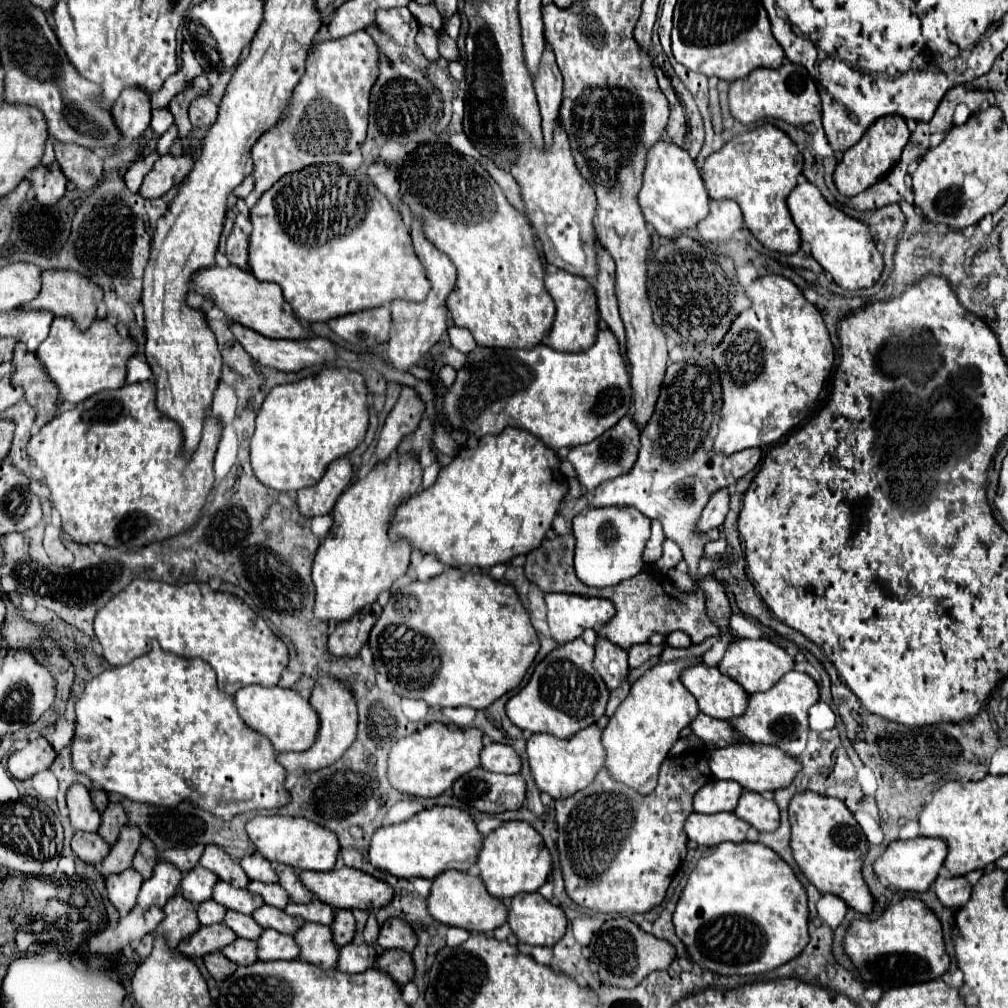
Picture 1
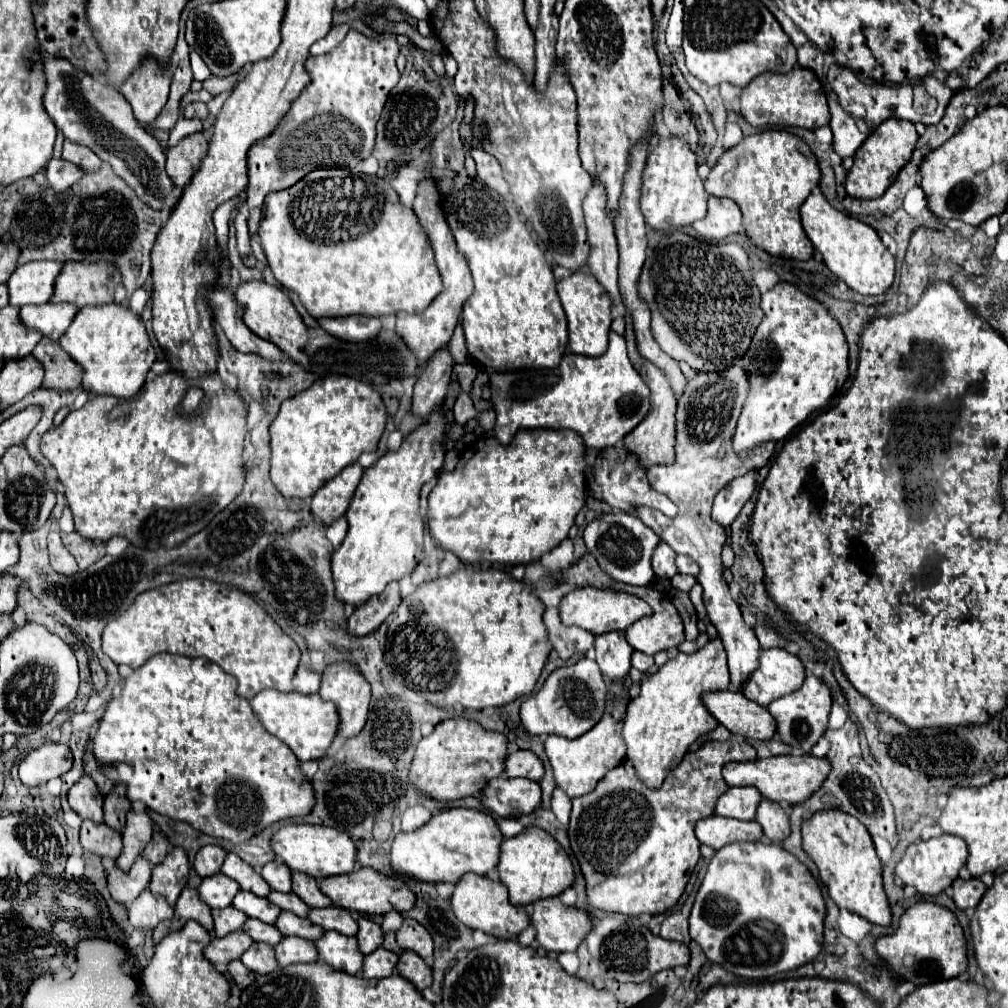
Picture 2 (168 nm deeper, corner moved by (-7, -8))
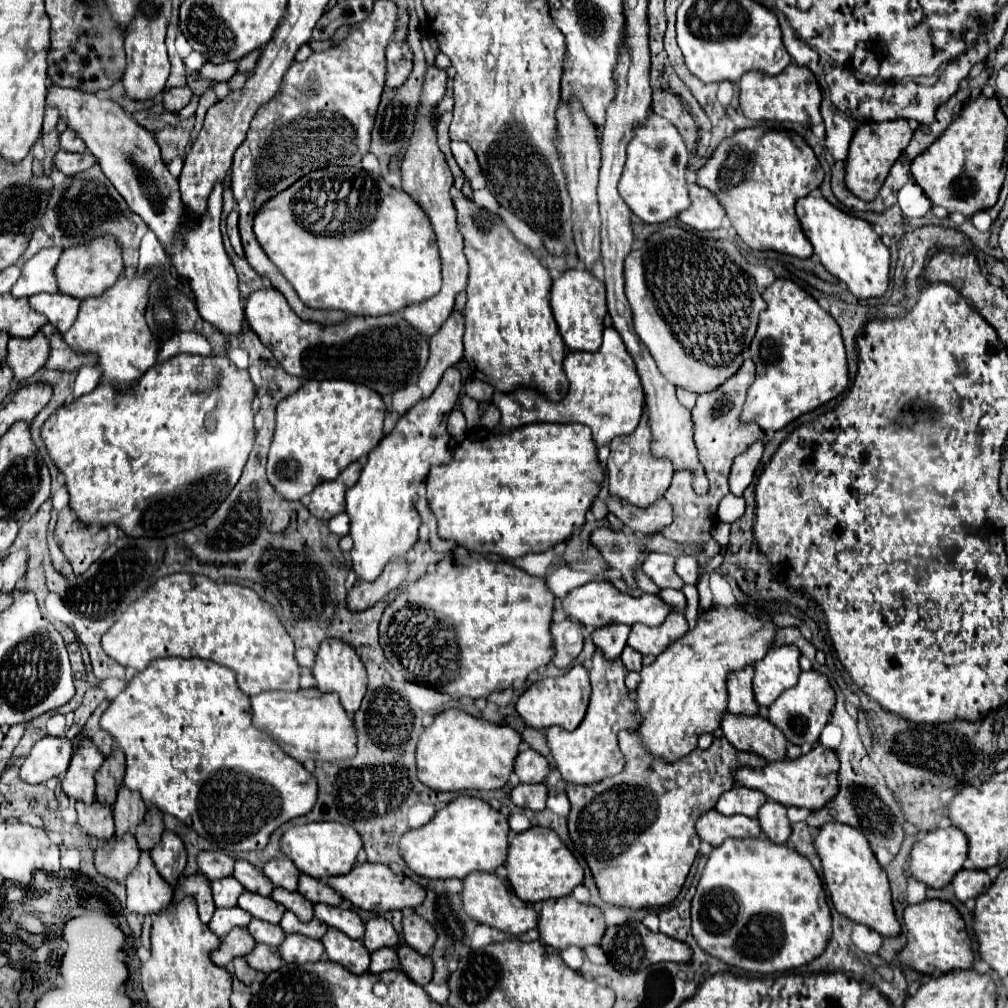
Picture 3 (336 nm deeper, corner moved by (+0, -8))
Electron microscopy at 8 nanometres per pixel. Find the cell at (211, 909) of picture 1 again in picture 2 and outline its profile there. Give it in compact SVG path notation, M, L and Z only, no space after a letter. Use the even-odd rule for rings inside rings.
M225 907L225 909L215 909L213 919L215 919L215 937L225 937L227 933L239 931L247 917L235 907Z

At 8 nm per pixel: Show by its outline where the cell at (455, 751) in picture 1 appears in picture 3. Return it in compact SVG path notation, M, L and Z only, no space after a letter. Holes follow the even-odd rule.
M446 709L436 715L434 723L424 729L418 739L418 779L434 791L502 789L514 771L514 759L520 751L520 743L520 733L508 725L496 725L486 719L472 717L462 709Z

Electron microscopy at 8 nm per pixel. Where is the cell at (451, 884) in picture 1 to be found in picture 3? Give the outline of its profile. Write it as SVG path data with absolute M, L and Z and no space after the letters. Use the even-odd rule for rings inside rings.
M476 871L470 873L464 879L464 891L462 891L462 903L464 903L464 911L478 923L496 927L504 933L510 935L522 935L530 929L536 927L538 921L538 913L534 909L532 903L524 903L520 901L512 889L506 885L506 881L502 877L498 877L496 873L484 873L484 871Z

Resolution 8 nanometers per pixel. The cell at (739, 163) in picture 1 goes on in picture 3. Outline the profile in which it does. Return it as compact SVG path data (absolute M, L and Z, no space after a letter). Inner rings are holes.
M764 125L740 129L720 141L708 163L696 171L696 183L716 195L732 227L748 247L772 249L800 259L812 255L812 245L802 233L794 205L820 187L822 179L824 171L814 151L800 135Z

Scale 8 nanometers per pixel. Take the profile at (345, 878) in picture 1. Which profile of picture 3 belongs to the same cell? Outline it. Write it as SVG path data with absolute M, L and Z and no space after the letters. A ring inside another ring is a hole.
M358 863L358 865L354 865L354 869L350 873L330 877L328 885L334 891L338 891L344 899L350 899L354 907L360 907L360 909L372 911L372 913L386 913L386 911L404 909L404 907L414 909L420 905L420 901L424 901L424 887L406 875L396 875L388 865Z

